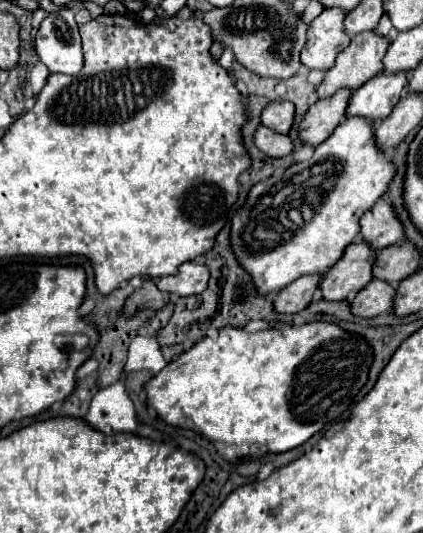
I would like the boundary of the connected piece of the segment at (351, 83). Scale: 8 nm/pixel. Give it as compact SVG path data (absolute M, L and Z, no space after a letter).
M362 31L352 37L350 47L346 47L334 67L326 73L324 83L318 87L318 97L334 95L338 89L358 89L368 79L384 71L384 55L390 47L390 39L376 35L374 31Z

